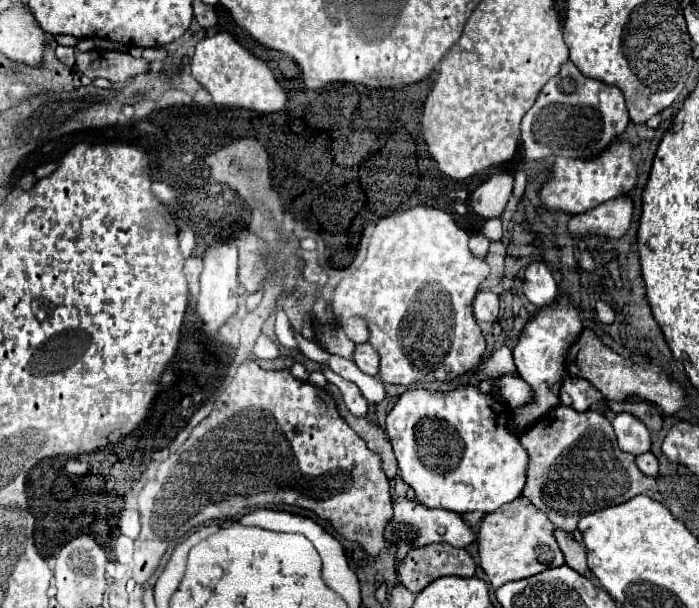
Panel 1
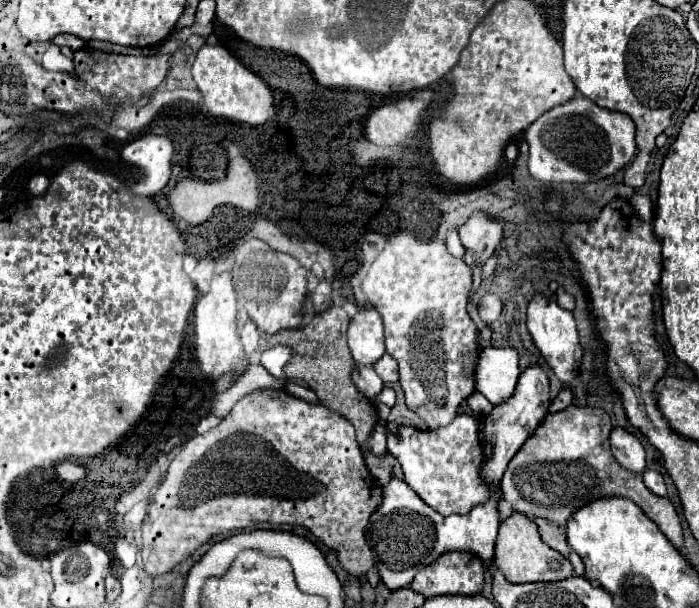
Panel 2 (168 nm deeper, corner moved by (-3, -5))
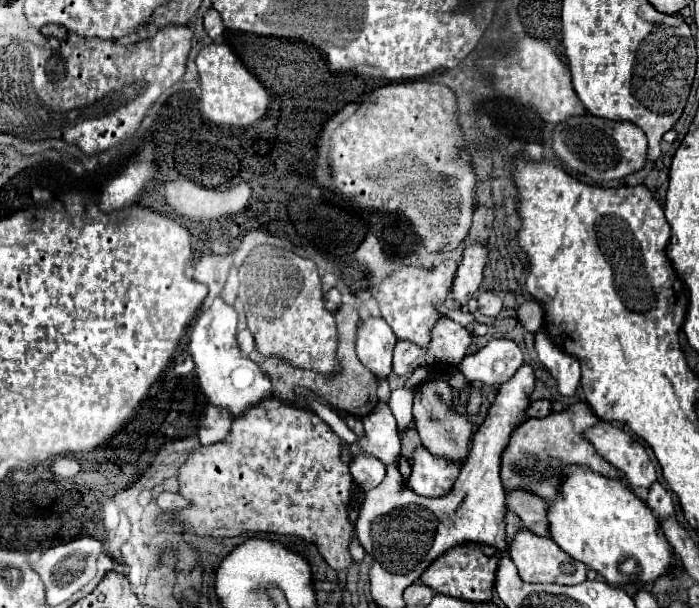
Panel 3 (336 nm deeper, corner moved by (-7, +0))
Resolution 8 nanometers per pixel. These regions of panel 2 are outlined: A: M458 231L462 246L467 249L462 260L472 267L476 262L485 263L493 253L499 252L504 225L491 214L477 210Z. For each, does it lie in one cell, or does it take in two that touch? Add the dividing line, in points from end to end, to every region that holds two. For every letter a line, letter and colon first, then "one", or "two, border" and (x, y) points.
A: one

